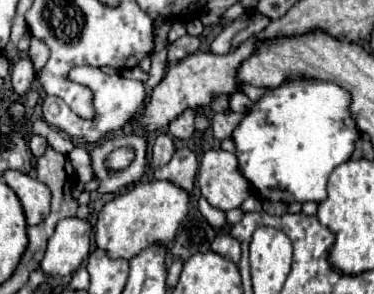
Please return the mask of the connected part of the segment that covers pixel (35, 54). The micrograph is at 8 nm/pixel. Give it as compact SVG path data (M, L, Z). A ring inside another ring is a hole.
M31 37L31 47L27 49L25 53L27 59L33 61L33 67L35 67L35 73L39 73L43 69L43 65L47 63L49 59L49 51L47 51L47 45L35 37Z

